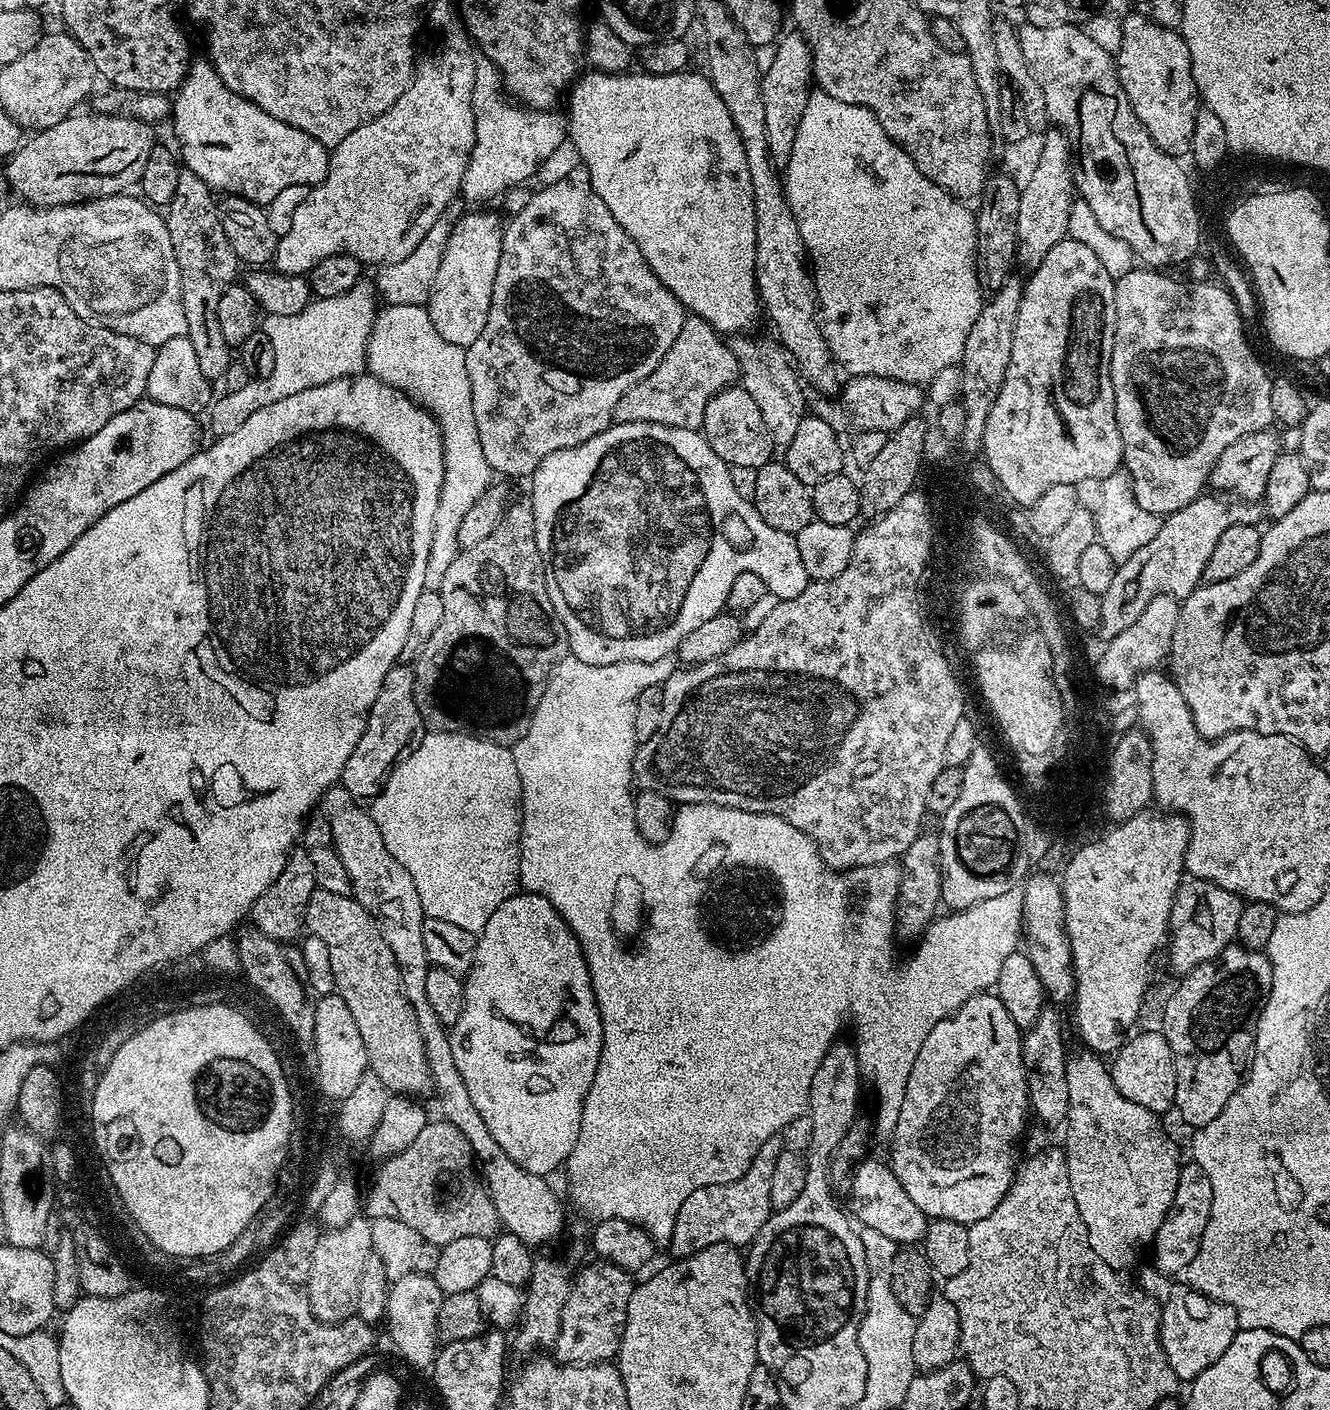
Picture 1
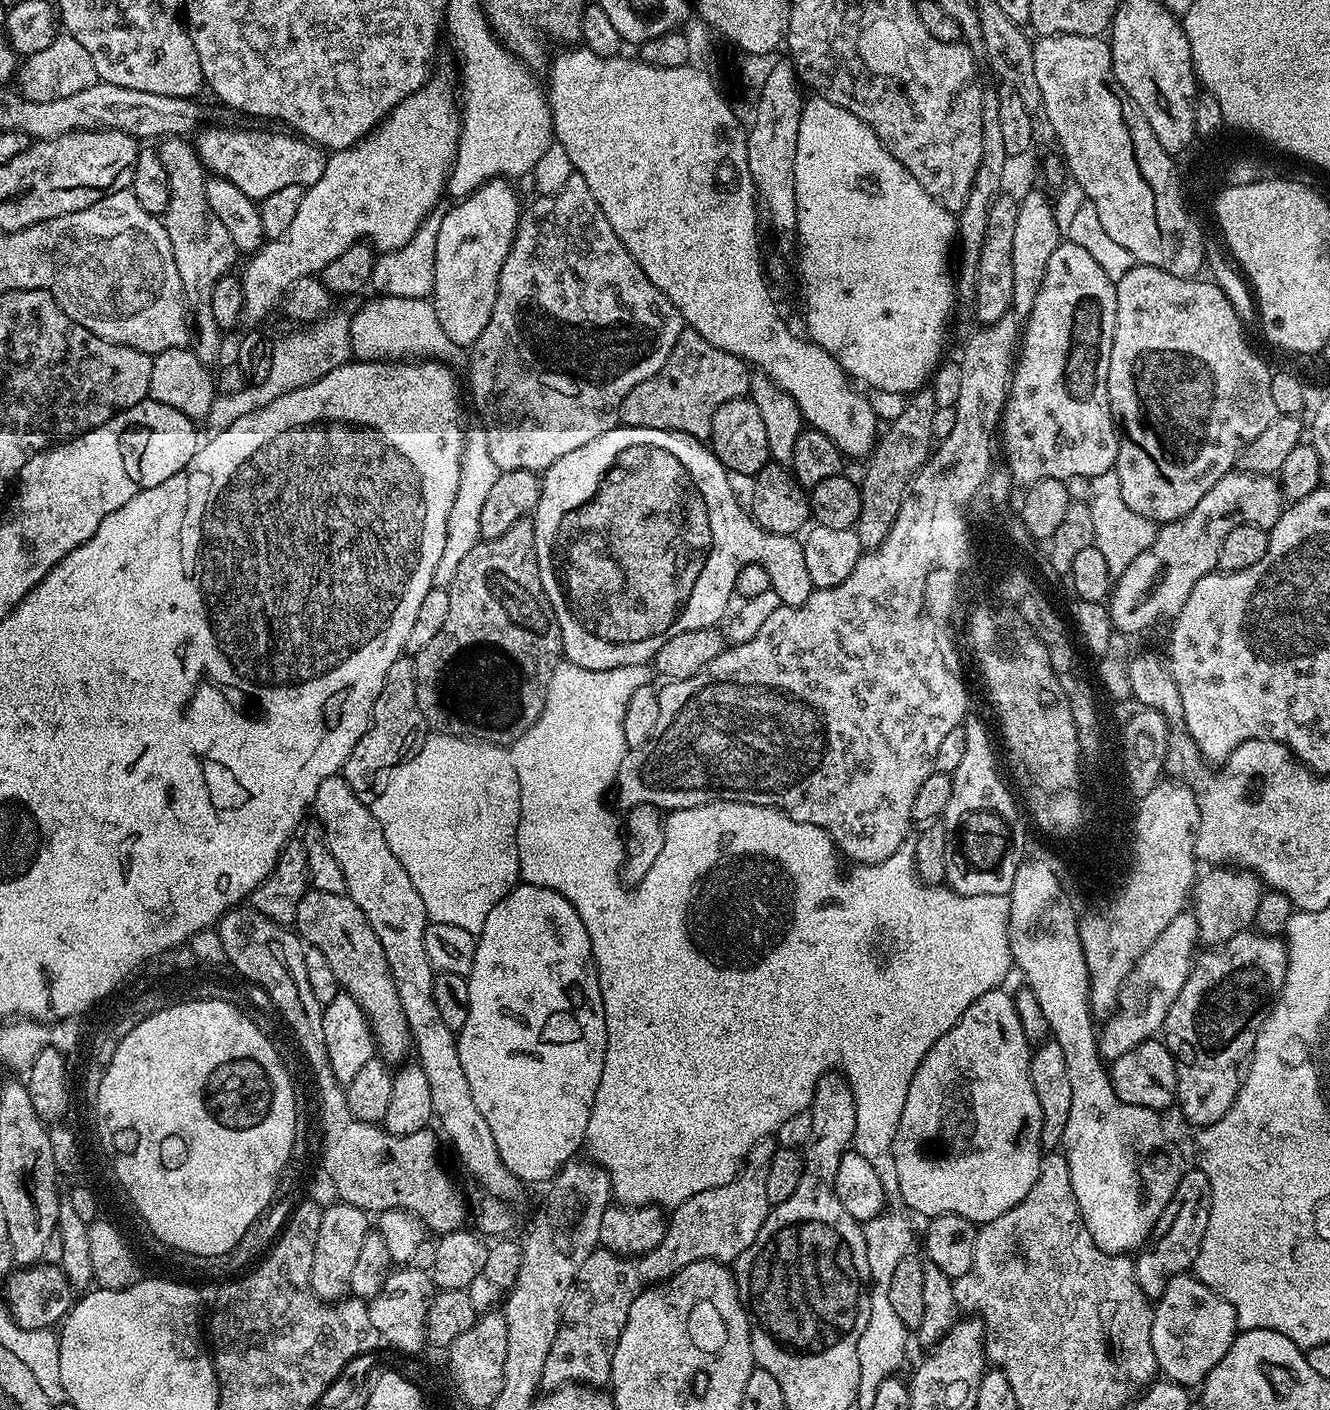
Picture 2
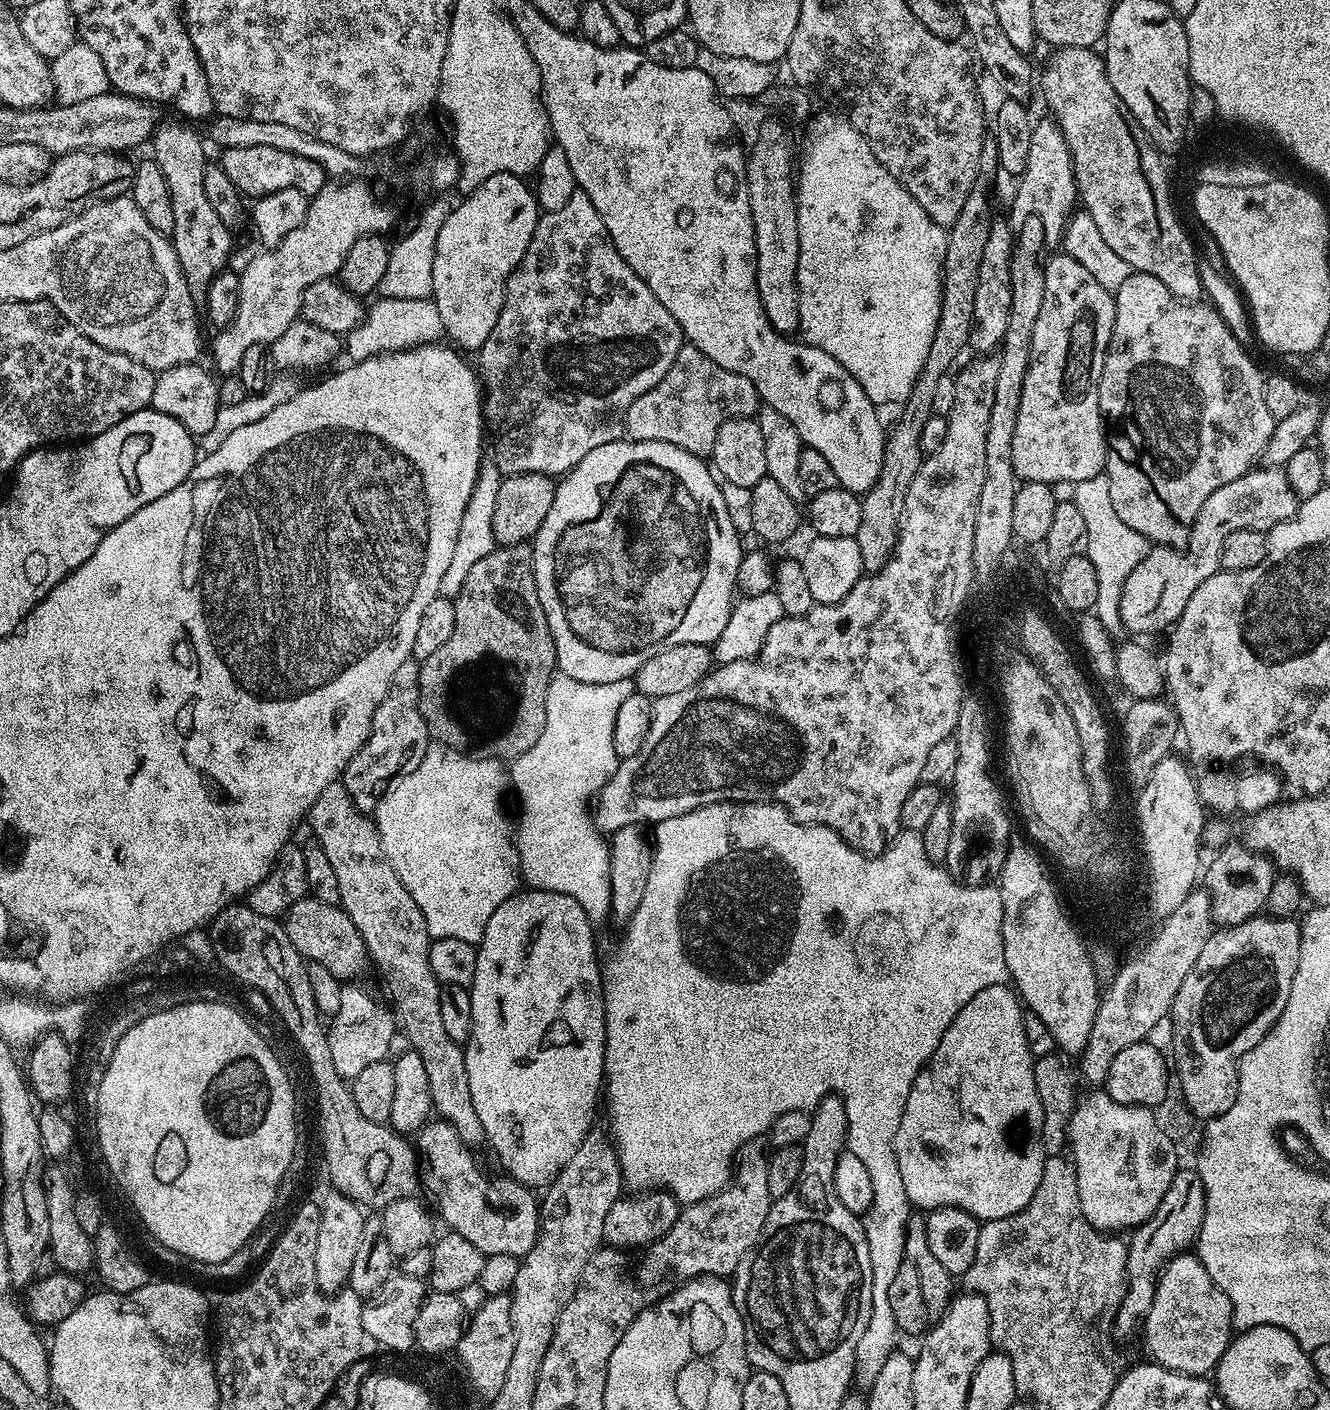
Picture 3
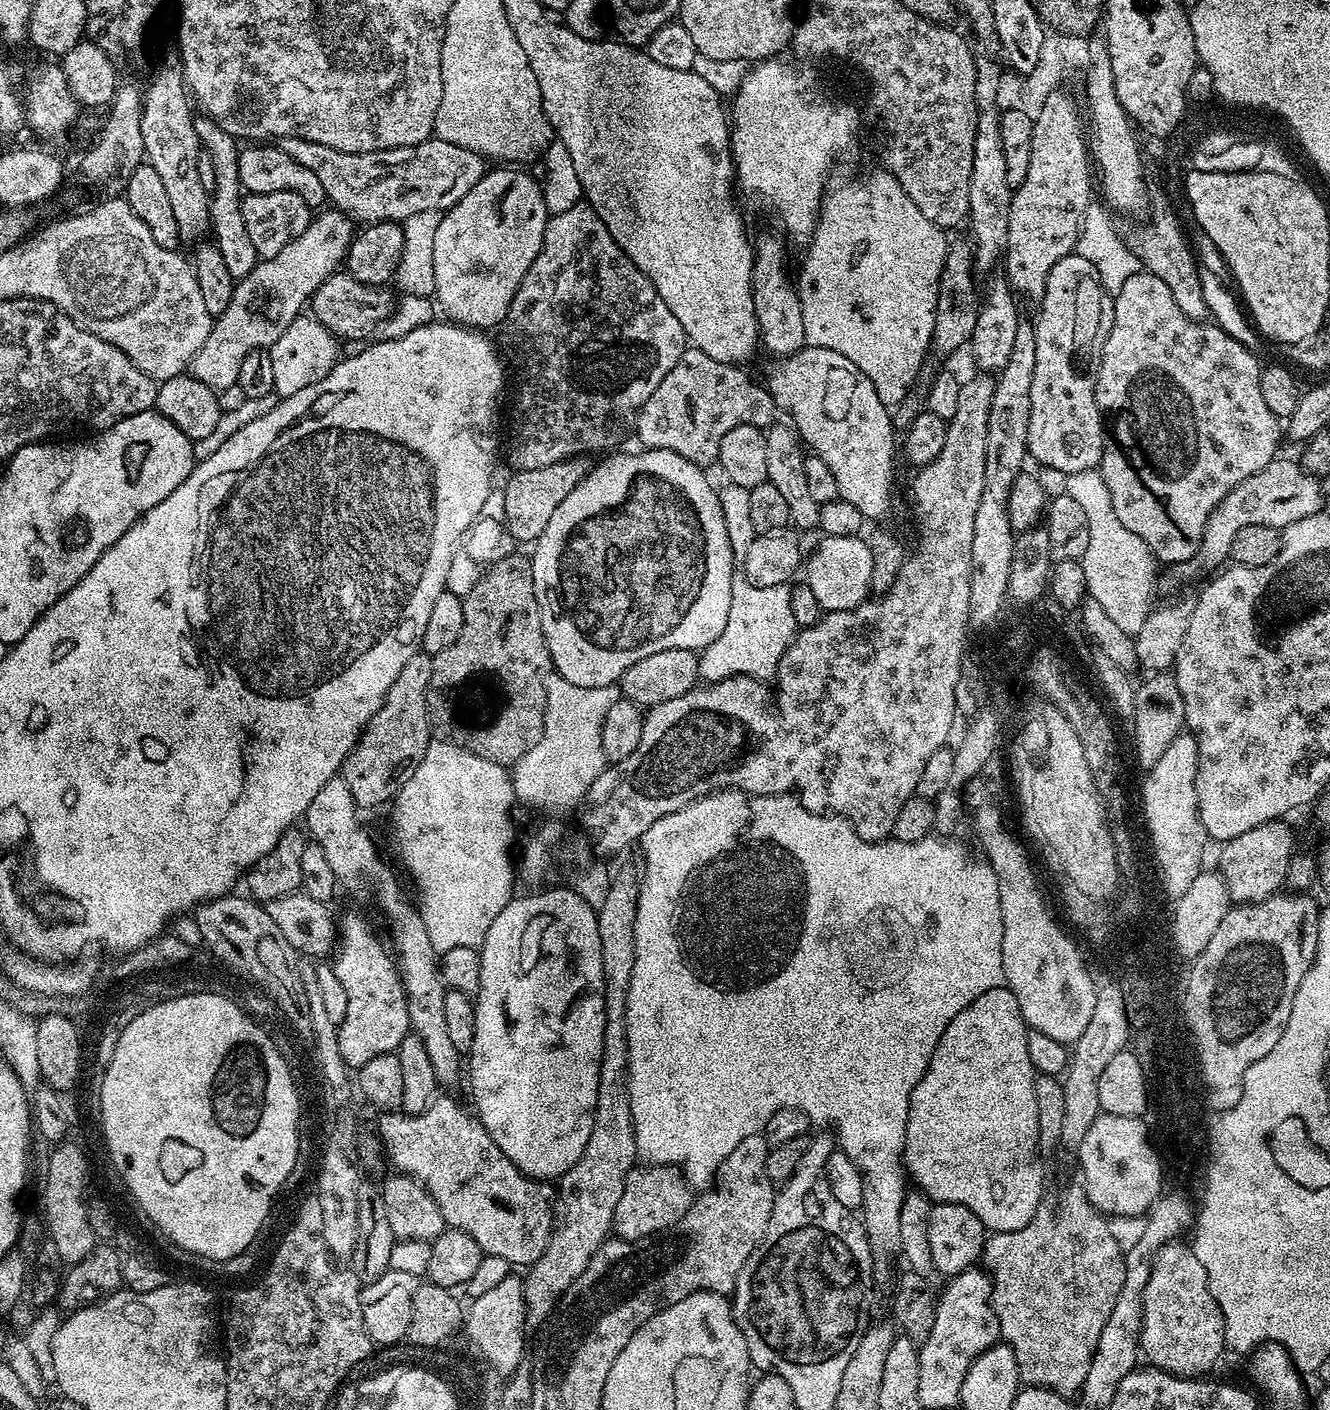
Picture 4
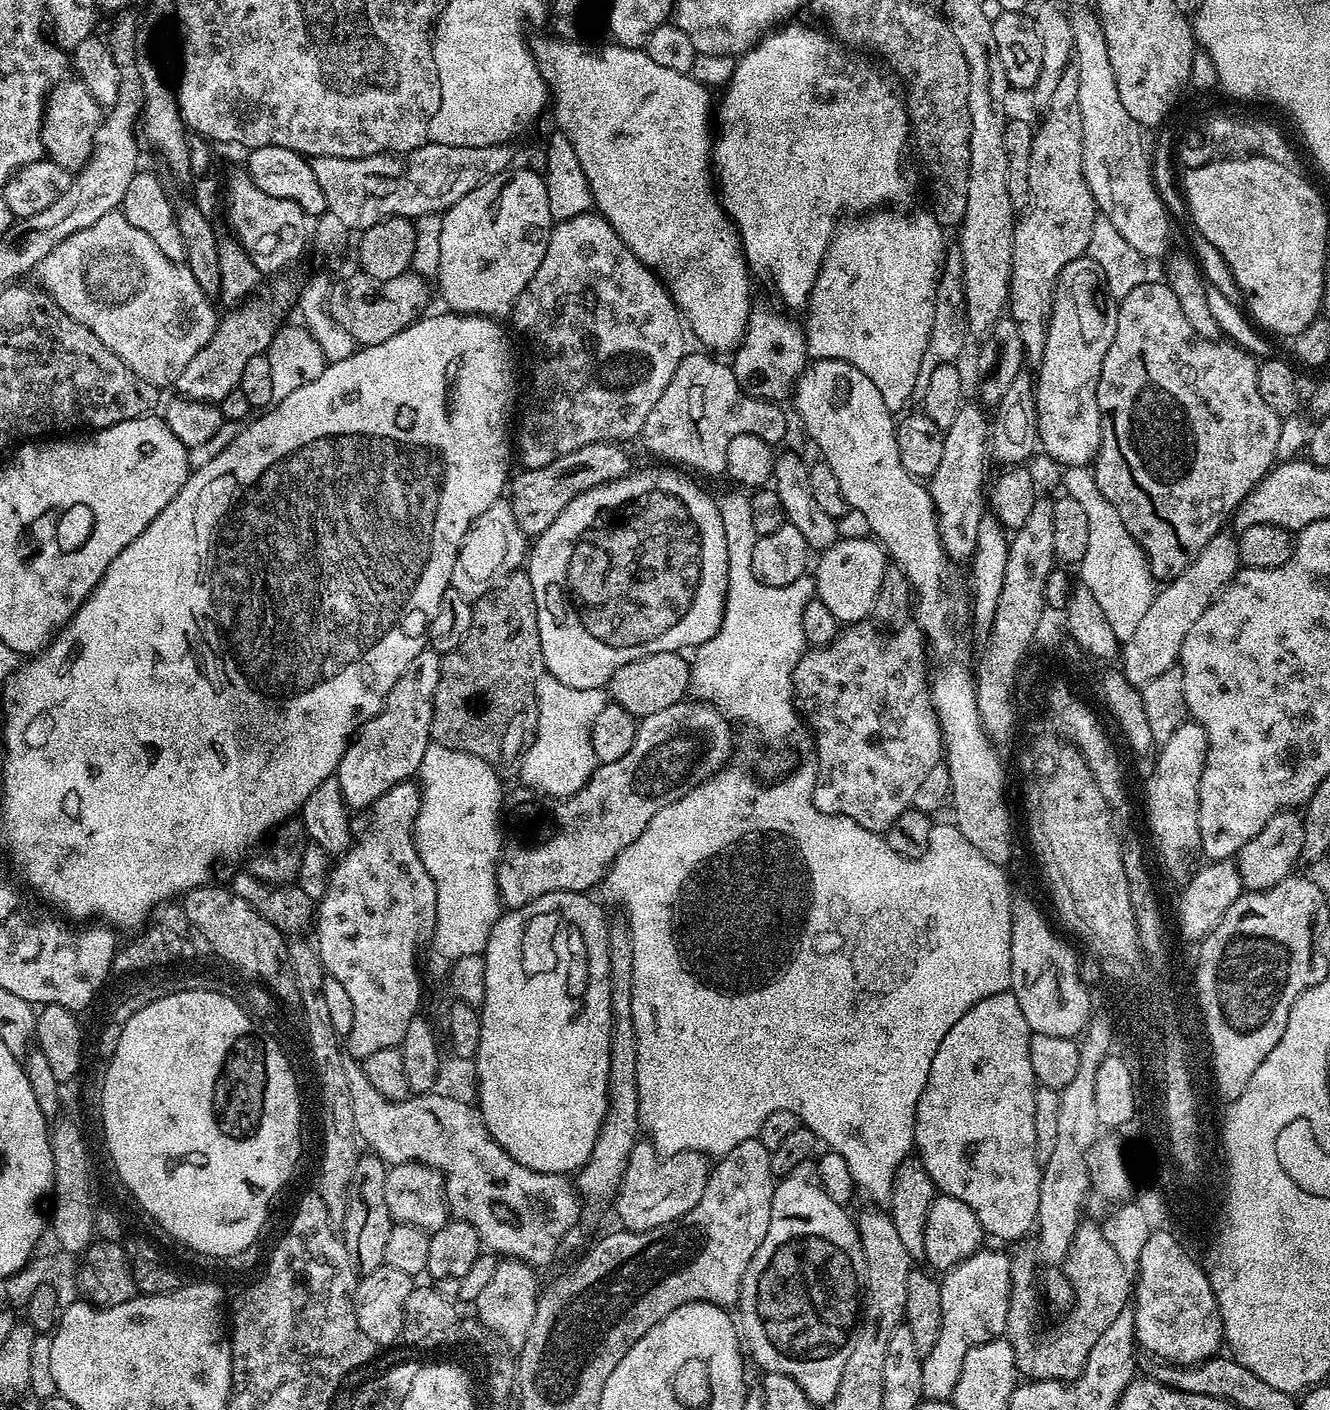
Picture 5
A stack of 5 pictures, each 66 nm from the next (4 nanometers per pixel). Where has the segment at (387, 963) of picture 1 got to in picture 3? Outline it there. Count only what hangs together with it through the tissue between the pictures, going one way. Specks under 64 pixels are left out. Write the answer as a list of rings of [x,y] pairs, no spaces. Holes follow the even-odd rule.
[[[311,894],[303,896],[288,909],[282,923],[292,945],[298,949],[300,955],[326,966],[326,970],[330,970],[335,976],[356,978],[356,975],[370,964],[368,947],[358,926],[339,903],[318,900]]]

